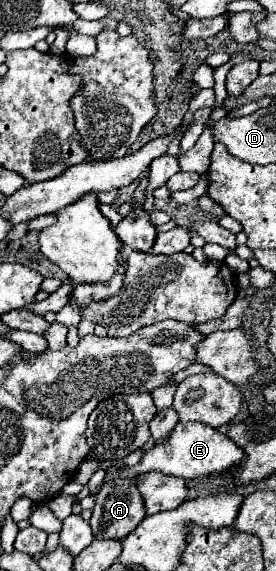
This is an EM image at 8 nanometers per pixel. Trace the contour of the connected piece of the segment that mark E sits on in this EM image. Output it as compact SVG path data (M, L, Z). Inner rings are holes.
M177 423L163 443L155 443L151 449L147 447L139 463L123 469L114 479L132 478L147 471L161 471L163 475L173 475L181 479L195 479L227 471L229 467L235 467L243 459L243 455L245 453L229 437L217 433L213 427L207 427L203 423Z

